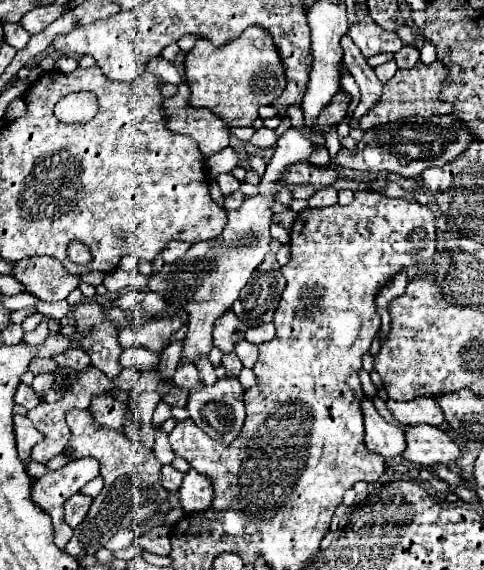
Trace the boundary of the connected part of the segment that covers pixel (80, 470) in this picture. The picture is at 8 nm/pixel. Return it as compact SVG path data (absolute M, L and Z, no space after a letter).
M82 457L82 459L74 459L70 461L68 465L64 465L62 469L56 469L56 471L48 471L44 477L36 479L34 485L32 485L32 499L38 507L42 507L44 511L48 511L48 515L52 517L52 523L54 523L54 543L56 547L64 549L66 543L70 541L72 537L72 529L66 525L64 521L64 513L62 513L62 503L72 497L74 493L78 493L88 481L92 481L100 471L100 463L94 459L94 457Z

